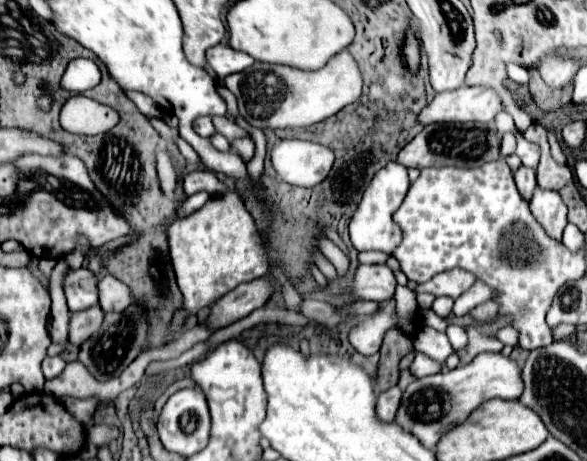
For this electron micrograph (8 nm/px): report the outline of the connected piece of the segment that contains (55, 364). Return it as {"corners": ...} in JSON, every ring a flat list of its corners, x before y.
{"corners":[[60,355,46,357,46,361,42,361,42,371,44,371,44,377,46,379,58,377,64,371,64,367,66,367,66,363,64,363,64,359]]}

